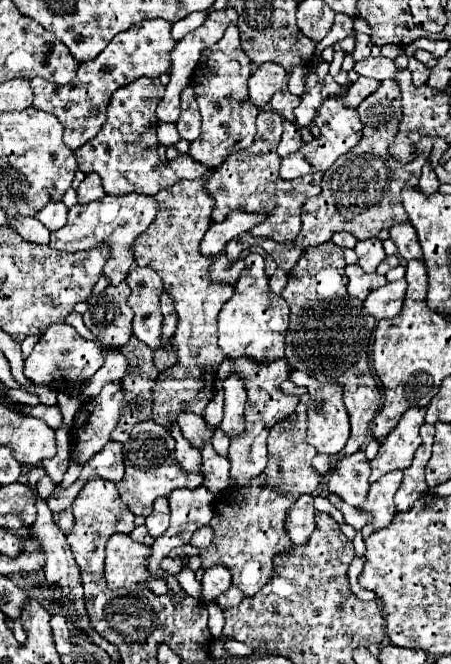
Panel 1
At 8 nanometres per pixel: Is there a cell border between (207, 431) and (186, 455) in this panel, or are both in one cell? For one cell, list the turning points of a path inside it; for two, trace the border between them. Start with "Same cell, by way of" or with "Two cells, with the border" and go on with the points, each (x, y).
Two cells, with the border (177, 424), (180, 427), (181, 433), (183, 434), (183, 437), (185, 437), (186, 442), (189, 442), (191, 444), (191, 447), (201, 450)

